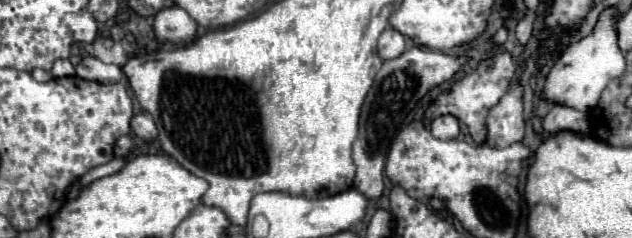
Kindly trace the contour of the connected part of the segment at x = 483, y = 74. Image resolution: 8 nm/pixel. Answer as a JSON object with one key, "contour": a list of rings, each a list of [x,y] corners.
{"contour":[[[498,53],[494,55],[492,59],[486,59],[486,61],[480,61],[480,65],[470,73],[466,75],[462,81],[454,83],[452,91],[450,93],[442,93],[432,105],[430,109],[426,111],[426,121],[436,117],[438,115],[438,107],[446,107],[444,113],[450,113],[454,115],[458,121],[466,123],[472,139],[482,145],[488,137],[488,129],[486,129],[486,117],[488,117],[488,111],[500,101],[500,97],[508,91],[508,85],[510,85],[510,79],[516,71],[516,65],[510,57],[510,53]]]}

